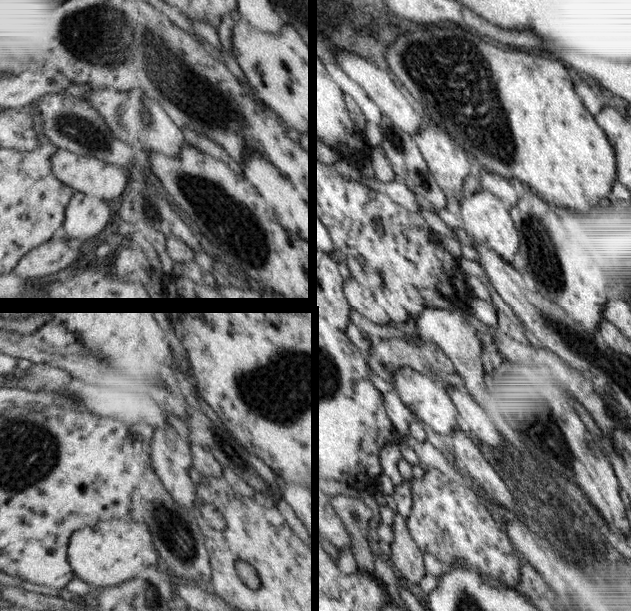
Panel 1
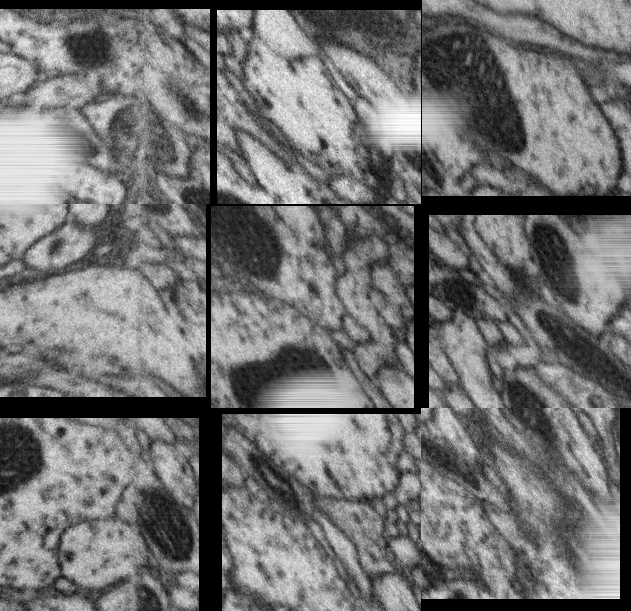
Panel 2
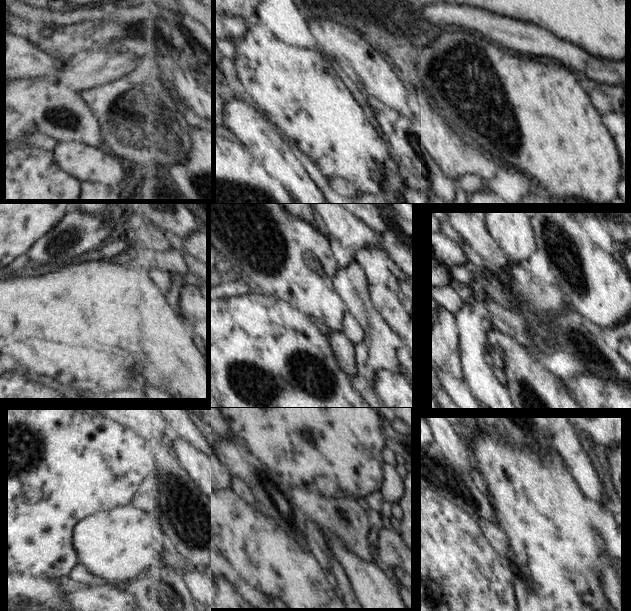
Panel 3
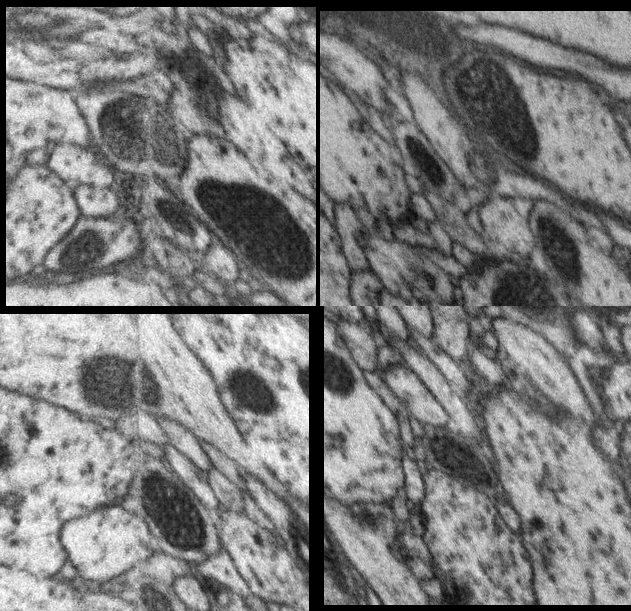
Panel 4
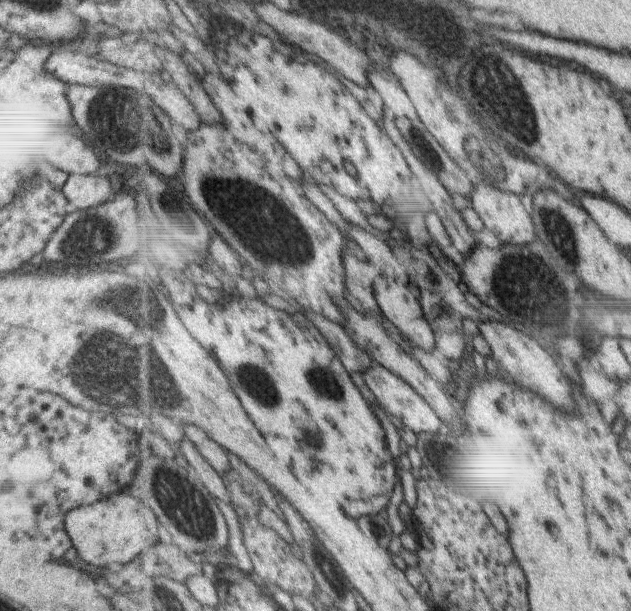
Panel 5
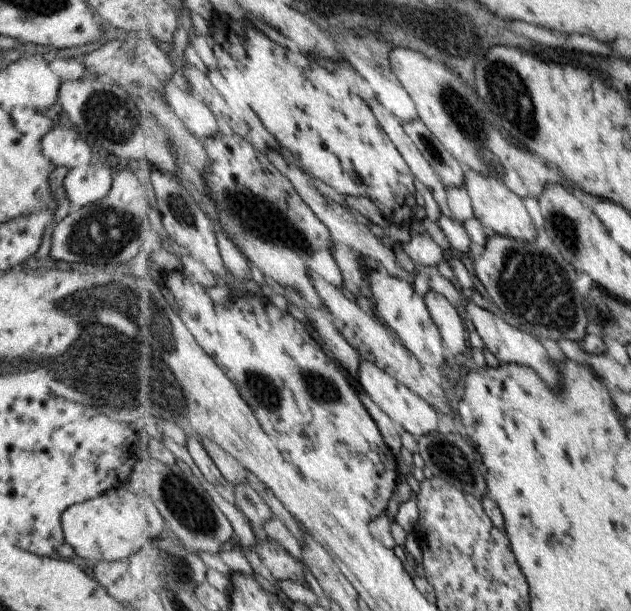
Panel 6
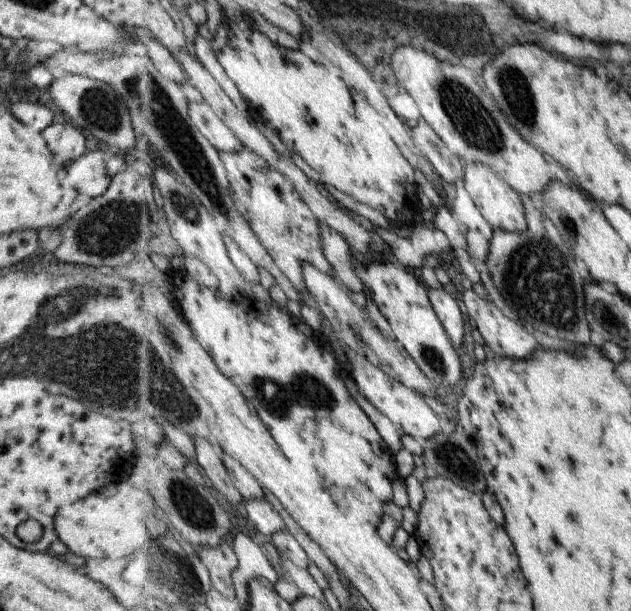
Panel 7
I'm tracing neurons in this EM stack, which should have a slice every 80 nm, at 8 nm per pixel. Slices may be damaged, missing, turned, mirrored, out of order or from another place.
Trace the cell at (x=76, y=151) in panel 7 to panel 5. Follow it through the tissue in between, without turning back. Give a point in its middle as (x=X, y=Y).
(x=63, y=150)

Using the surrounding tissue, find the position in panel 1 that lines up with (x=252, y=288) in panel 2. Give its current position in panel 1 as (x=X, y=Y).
(x=251, y=278)

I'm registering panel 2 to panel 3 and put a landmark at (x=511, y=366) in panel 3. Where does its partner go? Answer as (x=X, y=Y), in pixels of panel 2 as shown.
(x=508, y=367)

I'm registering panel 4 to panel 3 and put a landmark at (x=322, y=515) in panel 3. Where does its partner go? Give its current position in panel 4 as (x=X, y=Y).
(x=341, y=512)

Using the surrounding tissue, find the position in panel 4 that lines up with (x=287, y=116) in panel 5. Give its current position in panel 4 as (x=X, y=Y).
(x=292, y=122)

